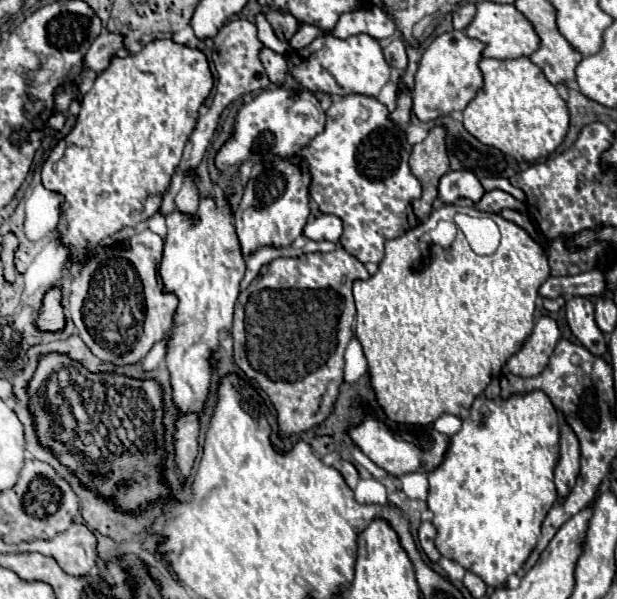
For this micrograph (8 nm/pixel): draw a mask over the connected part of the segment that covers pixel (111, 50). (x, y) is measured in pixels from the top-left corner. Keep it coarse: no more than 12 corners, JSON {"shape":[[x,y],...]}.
{"shape":[[102,29],[84,57],[100,73],[124,47],[124,35]]}

